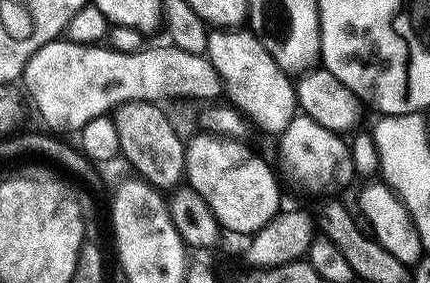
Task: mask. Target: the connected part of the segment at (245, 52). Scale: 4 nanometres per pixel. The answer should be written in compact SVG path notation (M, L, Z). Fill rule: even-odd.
M213 28L208 31L203 54L218 72L224 86L224 97L252 125L282 132L297 117L297 92L290 75L283 73L269 55L264 41L249 28Z

